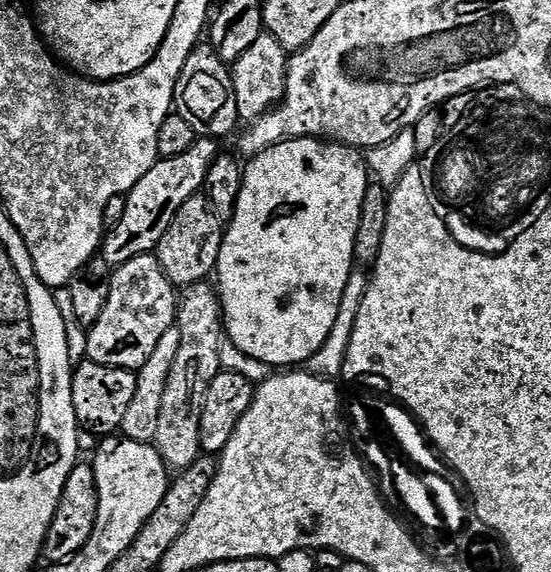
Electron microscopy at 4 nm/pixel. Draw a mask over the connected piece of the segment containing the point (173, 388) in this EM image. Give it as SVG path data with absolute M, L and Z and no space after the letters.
M205 280L179 291L174 329L178 332L178 356L174 359L174 368L170 368L170 380L166 380L166 393L162 396L162 409L158 411L158 432L154 432L154 445L169 471L181 472L194 465L196 458L202 454L202 408L214 376L221 372L220 345L226 341L220 296L211 281Z

